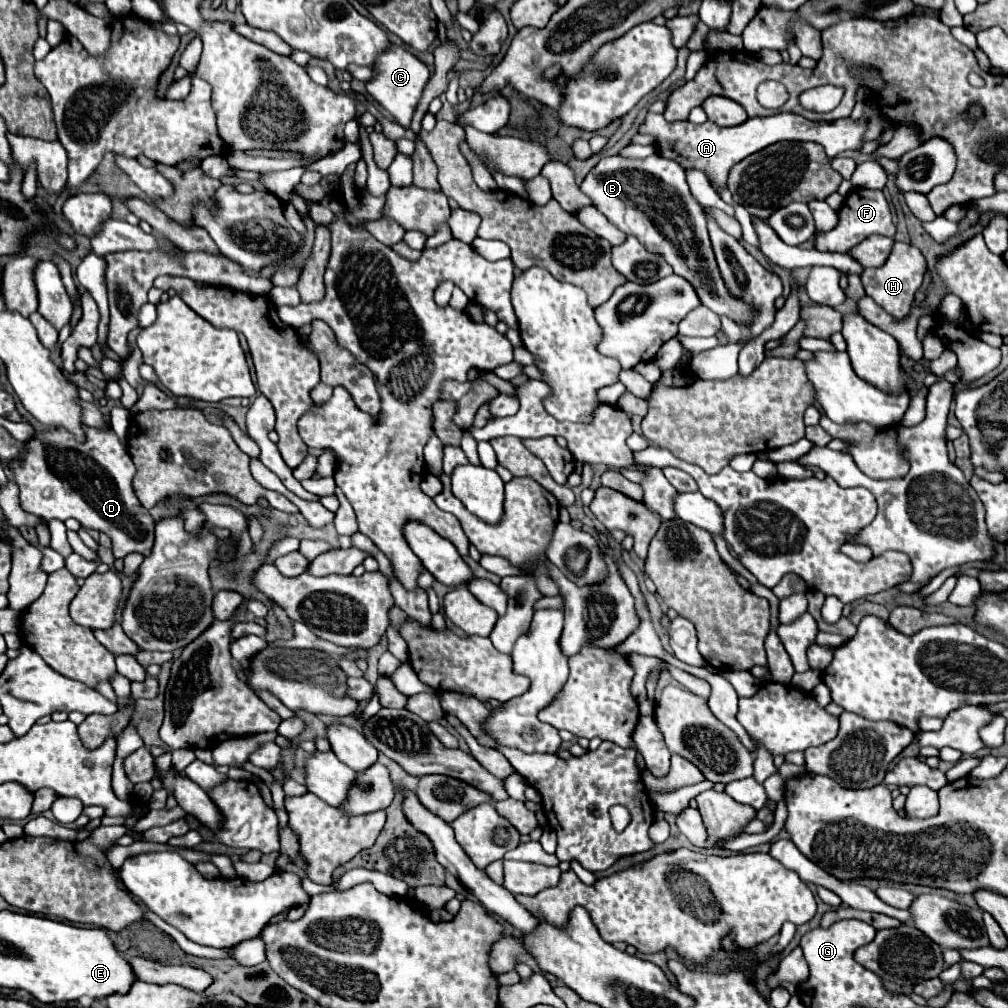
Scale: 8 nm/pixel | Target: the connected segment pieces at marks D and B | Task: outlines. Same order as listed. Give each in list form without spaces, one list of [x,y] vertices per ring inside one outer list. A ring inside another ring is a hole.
[[[85,426],[85,432],[85,444],[73,442],[73,436],[65,434],[65,430],[49,430],[27,442],[23,464],[11,464],[21,490],[23,510],[45,520],[75,518],[85,528],[105,532],[113,542],[115,558],[125,558],[131,552],[149,556],[155,540],[155,520],[133,492],[137,468],[129,452],[121,446],[113,430],[93,430]]]
[[[659,154],[645,160],[607,156],[589,170],[579,188],[611,224],[625,234],[633,234],[643,246],[649,246],[649,250],[665,254],[665,260],[673,266],[673,272],[693,284],[699,300],[707,308],[715,314],[725,314],[731,320],[745,314],[745,306],[741,306],[735,298],[729,298],[729,292],[721,282],[707,232],[707,218],[699,202],[689,192],[685,170],[677,162],[661,158]]]

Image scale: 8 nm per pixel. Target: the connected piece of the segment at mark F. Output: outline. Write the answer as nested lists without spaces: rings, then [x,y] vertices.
[[[853,188],[841,210],[839,210],[839,222],[829,232],[815,232],[815,248],[821,252],[849,252],[853,246],[857,246],[863,238],[871,234],[881,236],[895,236],[895,226],[891,222],[891,210],[887,204],[887,198],[881,190],[867,190],[867,188]]]

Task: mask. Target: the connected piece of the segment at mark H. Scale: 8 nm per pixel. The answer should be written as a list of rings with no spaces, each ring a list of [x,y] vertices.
[[[895,242],[887,262],[879,268],[865,268],[861,272],[861,282],[863,288],[867,292],[867,296],[871,296],[885,312],[889,312],[893,318],[901,320],[909,314],[915,292],[919,290],[923,276],[925,276],[925,258],[921,254],[919,248],[915,248],[913,244],[903,244],[903,242]]]

